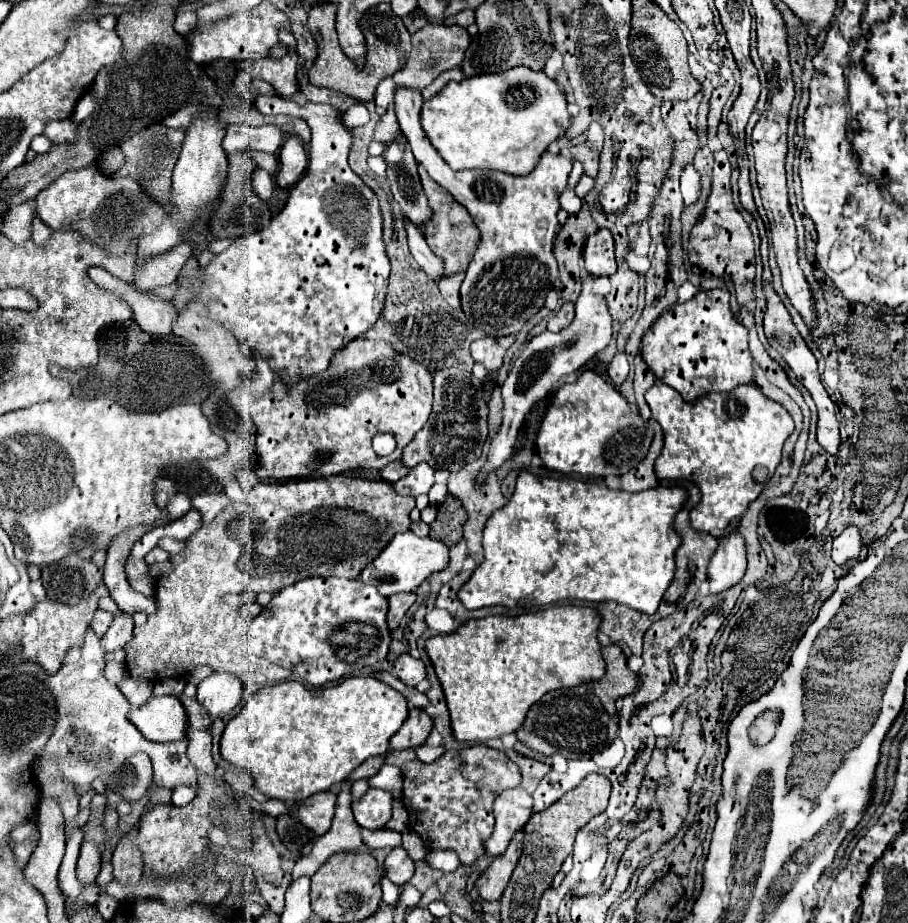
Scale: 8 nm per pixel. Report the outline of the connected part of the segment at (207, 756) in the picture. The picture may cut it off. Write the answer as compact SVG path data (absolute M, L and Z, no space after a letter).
M189 727L187 739L189 739L187 757L195 765L195 769L199 773L205 773L205 775L215 775L217 765L211 757L211 735L209 735L209 731L195 731Z

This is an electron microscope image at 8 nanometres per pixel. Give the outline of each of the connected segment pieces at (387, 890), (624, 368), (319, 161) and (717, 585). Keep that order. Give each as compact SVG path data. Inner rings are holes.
M383 877L381 879L381 889L383 889L383 901L393 905L397 901L397 897L399 897L399 887L395 883L391 883L387 877Z
M617 353L615 359L609 363L607 367L607 373L611 377L611 381L615 385L621 385L625 379L627 379L627 373L629 373L629 363L627 363L627 355L625 353Z
M259 95L255 105L265 115L287 113L307 121L311 127L307 171L293 185L285 207L271 217L265 229L239 237L229 249L215 255L207 267L199 267L193 301L203 303L209 319L219 321L235 335L243 353L257 353L259 359L269 363L281 383L293 387L305 377L323 373L337 351L353 339L363 337L375 325L385 307L391 265L385 253L377 195L347 163L351 131L341 125L339 113L331 105L311 101L299 105L291 99L267 95Z
M731 527L717 553L711 557L711 563L707 567L707 581L709 581L709 593L721 593L725 589L731 589L741 581L745 575L745 545L741 537L737 537L737 529Z

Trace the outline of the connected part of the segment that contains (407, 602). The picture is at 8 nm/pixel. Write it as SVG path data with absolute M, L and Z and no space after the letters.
M397 593L397 595L389 597L389 617L387 617L387 625L389 625L391 631L395 631L399 627L403 615L415 603L415 599L417 599L415 593Z

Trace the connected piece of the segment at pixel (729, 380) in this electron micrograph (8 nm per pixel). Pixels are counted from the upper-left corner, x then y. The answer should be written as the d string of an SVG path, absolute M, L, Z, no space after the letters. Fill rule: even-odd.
M727 289L699 291L687 303L669 307L645 333L641 355L659 381L677 389L685 401L709 391L729 391L753 381L753 359L747 347L747 329L735 321Z

